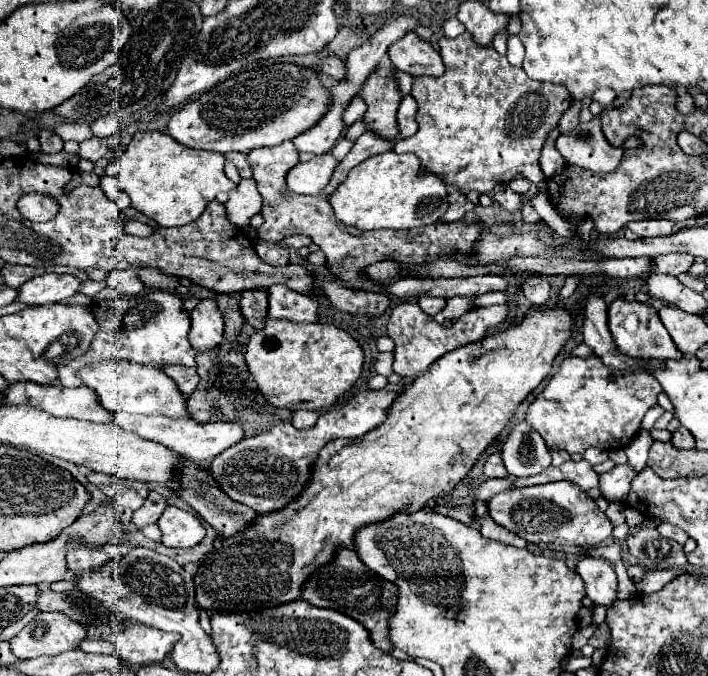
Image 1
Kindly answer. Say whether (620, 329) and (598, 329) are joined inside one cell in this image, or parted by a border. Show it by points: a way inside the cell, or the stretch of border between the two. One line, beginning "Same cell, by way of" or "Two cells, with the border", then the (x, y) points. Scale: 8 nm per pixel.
Two cells, with the border (608, 305), (608, 328), (616, 348), (622, 354), (642, 362)

